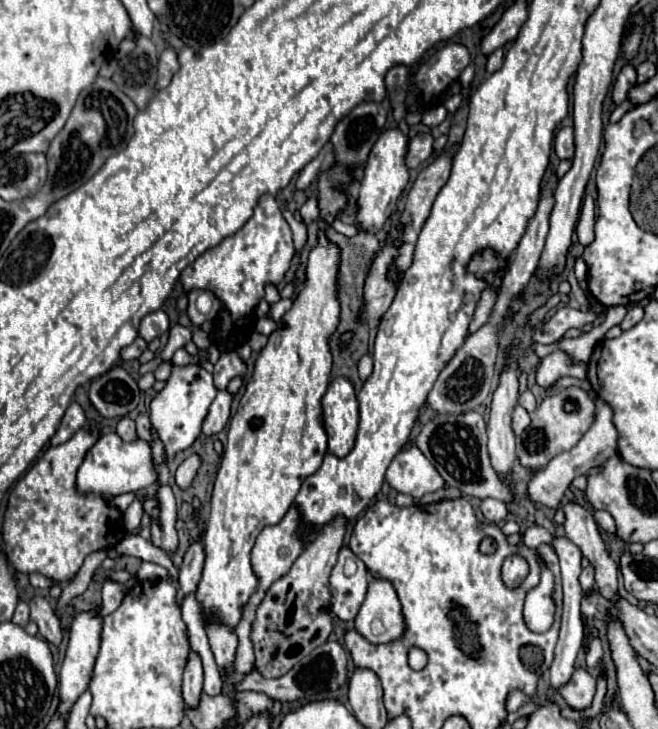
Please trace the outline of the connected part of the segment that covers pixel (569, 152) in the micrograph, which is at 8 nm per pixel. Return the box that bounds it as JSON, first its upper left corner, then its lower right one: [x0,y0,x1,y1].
[555,127,575,159]

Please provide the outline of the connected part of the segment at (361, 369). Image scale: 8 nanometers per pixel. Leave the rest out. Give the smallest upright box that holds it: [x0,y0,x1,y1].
[358,353,373,381]

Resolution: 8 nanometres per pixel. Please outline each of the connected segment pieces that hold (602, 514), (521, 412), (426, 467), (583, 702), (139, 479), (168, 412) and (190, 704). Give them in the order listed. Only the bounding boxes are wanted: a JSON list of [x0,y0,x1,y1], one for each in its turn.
[[594,510,616,534],[511,407,529,435],[385,445,445,503],[557,669,595,709],[77,433,159,495],[151,363,217,463],[183,653,203,709]]

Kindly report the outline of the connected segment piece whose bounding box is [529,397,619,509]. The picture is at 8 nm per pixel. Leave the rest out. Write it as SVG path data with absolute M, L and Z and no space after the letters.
M601 397L595 399L595 407L597 407L597 417L595 417L593 425L589 427L589 431L581 437L581 441L573 449L569 449L569 451L565 451L565 453L561 453L557 457L553 457L551 463L545 469L533 473L531 483L529 483L529 497L535 503L541 503L541 505L545 505L549 509L557 509L561 505L561 501L563 501L563 493L569 489L571 481L577 475L587 475L593 467L605 463L613 455L617 455L619 433L617 433L617 427L613 425L613 409Z

